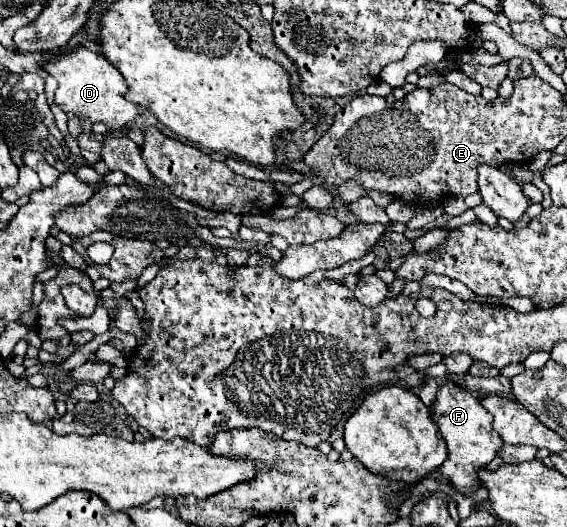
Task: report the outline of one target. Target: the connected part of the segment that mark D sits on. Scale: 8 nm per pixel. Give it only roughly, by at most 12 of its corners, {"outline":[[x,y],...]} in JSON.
{"outline":[[77,48],[47,72],[55,104],[111,132],[141,112],[109,60]]}

